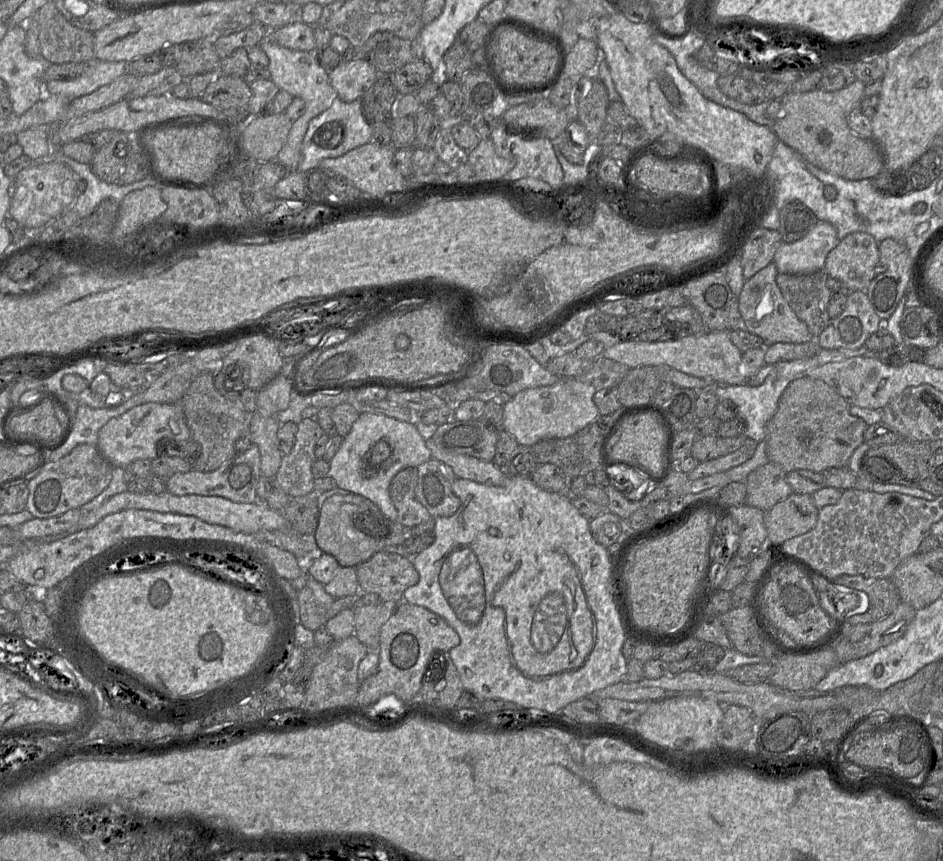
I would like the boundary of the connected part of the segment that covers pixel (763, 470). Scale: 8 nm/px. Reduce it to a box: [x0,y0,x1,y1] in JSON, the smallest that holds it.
[744,461,793,512]

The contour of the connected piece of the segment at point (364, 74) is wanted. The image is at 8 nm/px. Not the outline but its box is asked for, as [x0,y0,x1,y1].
[329,58,378,102]

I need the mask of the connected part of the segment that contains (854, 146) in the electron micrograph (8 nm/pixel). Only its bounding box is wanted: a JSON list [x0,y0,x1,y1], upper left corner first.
[773,80,884,180]

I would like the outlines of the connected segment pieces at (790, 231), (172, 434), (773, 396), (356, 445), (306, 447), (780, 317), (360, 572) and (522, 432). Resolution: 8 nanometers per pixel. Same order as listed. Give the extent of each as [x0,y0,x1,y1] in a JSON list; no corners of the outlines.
[[779,200,818,243],[97,402,191,468],[713,345,877,443],[330,413,430,521],[275,419,324,497],[738,263,814,348],[356,551,419,605],[502,378,600,447]]

